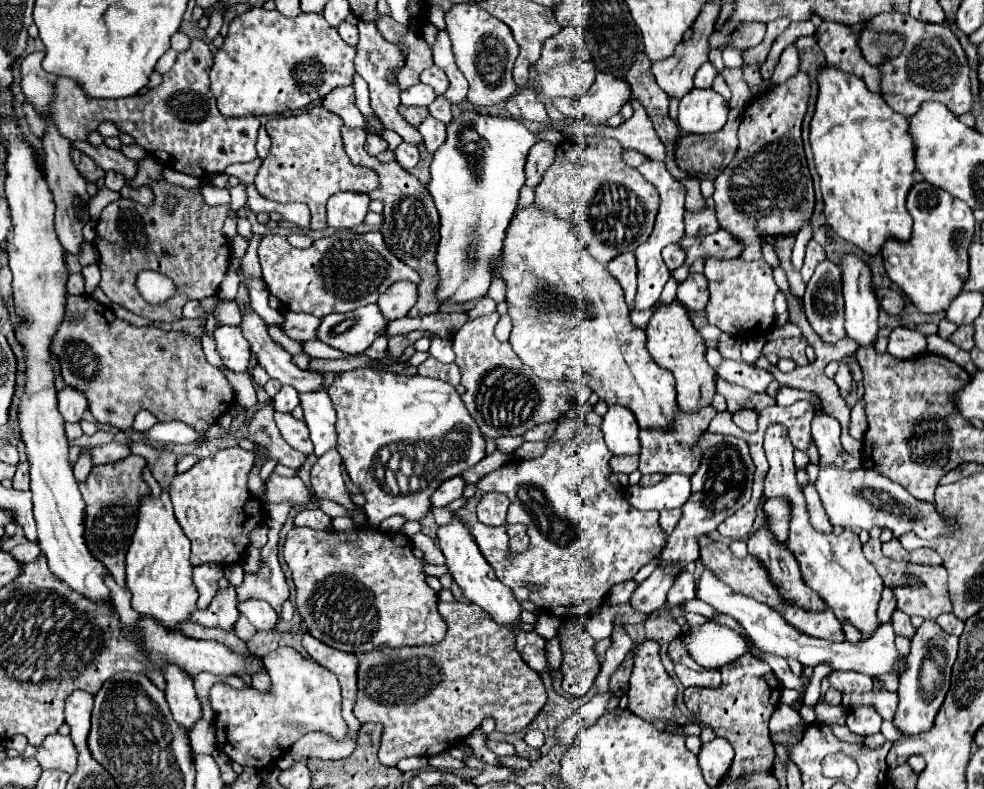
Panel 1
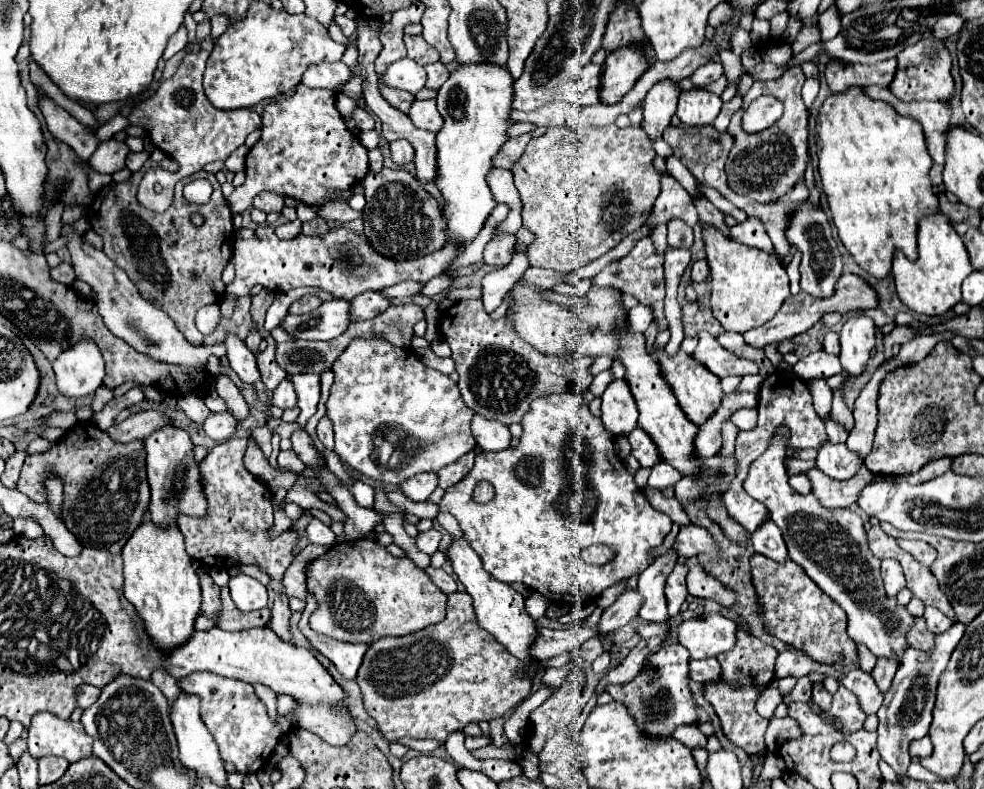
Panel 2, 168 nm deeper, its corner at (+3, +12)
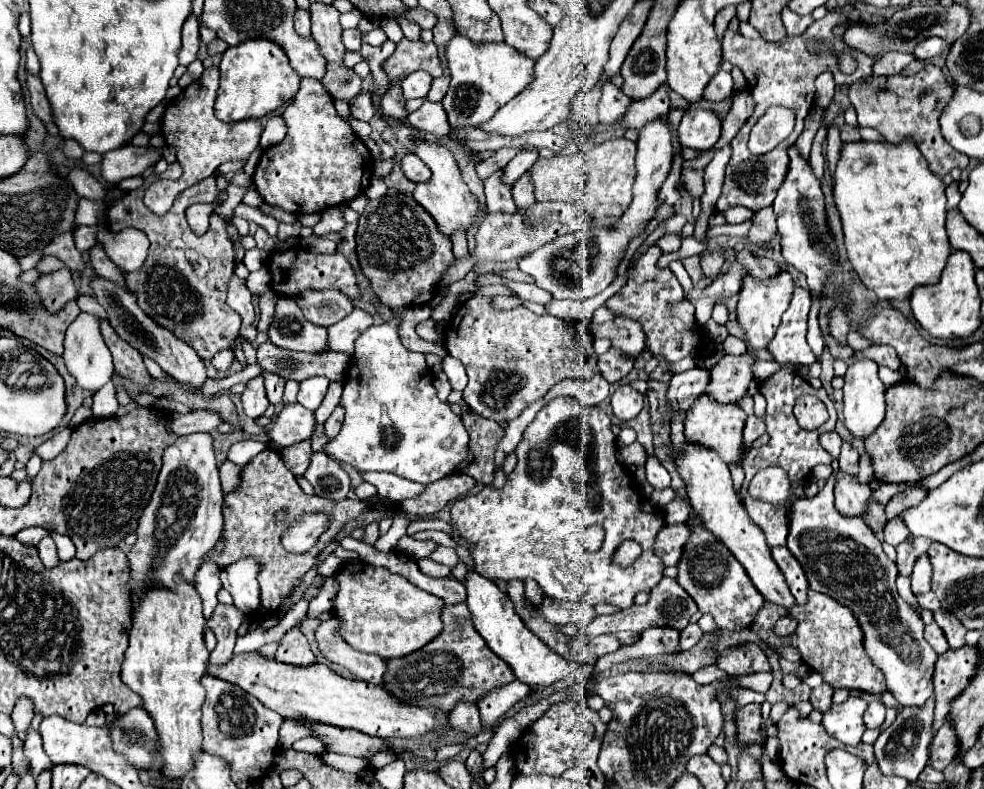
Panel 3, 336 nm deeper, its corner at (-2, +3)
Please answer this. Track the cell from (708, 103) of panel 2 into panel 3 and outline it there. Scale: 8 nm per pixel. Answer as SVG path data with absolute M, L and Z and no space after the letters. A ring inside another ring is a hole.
M690 110L682 116L676 136L682 148L710 150L720 138L720 118L710 110Z

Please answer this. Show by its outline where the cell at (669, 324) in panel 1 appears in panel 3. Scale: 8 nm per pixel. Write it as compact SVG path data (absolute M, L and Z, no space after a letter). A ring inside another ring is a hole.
M702 394L694 408L686 412L684 420L684 434L688 444L698 444L704 448L710 448L718 452L718 456L730 466L730 464L740 464L742 456L746 450L742 448L742 428L746 424L746 412L738 404L714 404L706 394Z

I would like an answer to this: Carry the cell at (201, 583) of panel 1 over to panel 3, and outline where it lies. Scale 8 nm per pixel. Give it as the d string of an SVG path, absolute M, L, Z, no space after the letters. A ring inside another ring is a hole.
M218 604L208 626L212 628L212 632L216 634L216 648L210 652L210 664L214 666L222 666L226 664L226 660L230 660L232 656L232 648L238 636L238 628L240 624L246 620L246 616L236 608L236 606L224 606Z

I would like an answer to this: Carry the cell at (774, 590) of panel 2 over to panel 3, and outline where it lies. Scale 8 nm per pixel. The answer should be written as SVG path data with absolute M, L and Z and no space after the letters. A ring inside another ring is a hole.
M810 590L808 604L800 606L796 604L790 612L778 604L766 602L760 614L756 616L756 622L752 624L752 630L770 646L780 648L784 644L792 644L800 650L802 660L816 672L822 674L824 682L828 682L834 688L846 688L846 690L862 690L868 694L884 694L886 692L886 680L882 676L880 668L874 668L874 662L866 656L866 650L862 648L862 628L858 628L856 616L850 612L850 608L838 604L836 600L830 600L830 596L822 596L820 592ZM784 614L790 614L798 620L796 634L788 638L778 638L772 628Z

